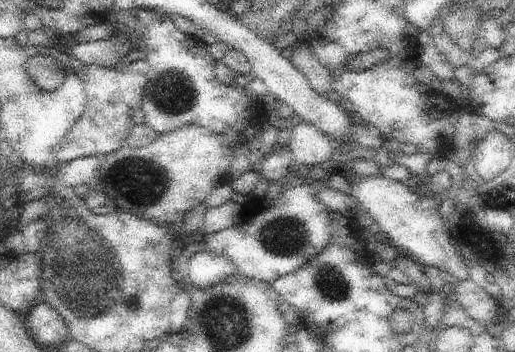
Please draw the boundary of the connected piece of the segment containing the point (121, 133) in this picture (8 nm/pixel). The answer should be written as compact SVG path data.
M72 57L69 65L85 82L88 102L77 123L55 149L55 157L61 164L82 157L98 156L102 158L123 147L128 141L130 129L134 124L133 113L142 107L148 82L147 73L134 72L129 64L125 66L121 63L117 66L87 65Z

